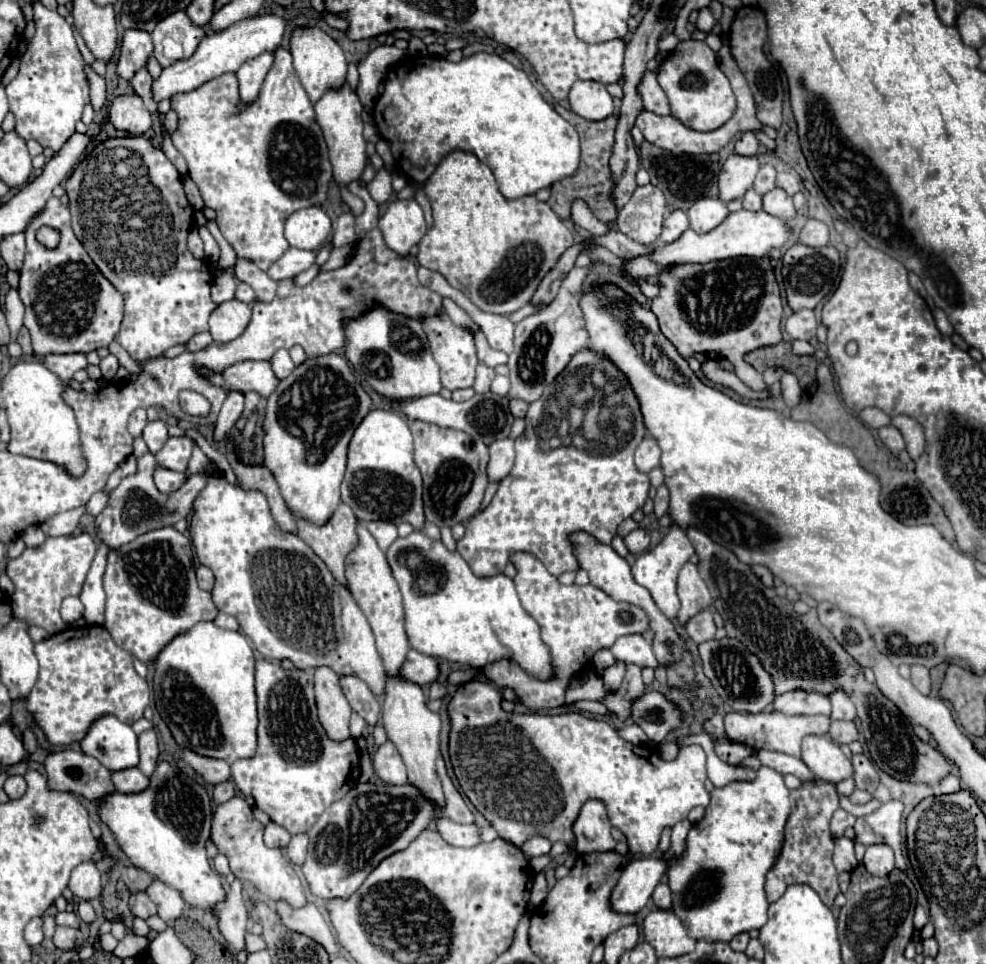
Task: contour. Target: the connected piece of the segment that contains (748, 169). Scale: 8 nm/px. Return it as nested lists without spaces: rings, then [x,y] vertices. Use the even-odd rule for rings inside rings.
[[[735,153],[729,155],[719,173],[719,199],[721,201],[741,199],[745,191],[753,185],[757,171],[759,171],[757,157],[741,157]]]

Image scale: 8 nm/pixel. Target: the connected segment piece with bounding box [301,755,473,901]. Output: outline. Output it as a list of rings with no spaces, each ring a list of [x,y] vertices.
[[[441,755],[437,757],[437,775],[443,783],[443,793],[445,793],[445,805],[443,807],[437,807],[433,801],[425,799],[425,795],[415,785],[401,785],[401,787],[395,787],[395,789],[377,791],[377,789],[373,789],[373,783],[359,783],[343,799],[333,803],[331,811],[327,809],[317,819],[315,829],[311,827],[311,831],[309,831],[309,853],[307,853],[307,861],[303,863],[301,871],[307,879],[307,885],[309,885],[311,893],[325,899],[325,901],[329,901],[329,899],[349,899],[361,887],[361,883],[367,879],[367,875],[383,859],[391,857],[397,851],[407,849],[409,843],[413,839],[417,839],[419,833],[425,831],[427,825],[431,821],[435,821],[437,817],[447,817],[455,823],[473,823],[473,813],[469,811],[461,793],[457,791],[451,777],[447,775],[447,767],[445,767],[445,761],[443,761]]]

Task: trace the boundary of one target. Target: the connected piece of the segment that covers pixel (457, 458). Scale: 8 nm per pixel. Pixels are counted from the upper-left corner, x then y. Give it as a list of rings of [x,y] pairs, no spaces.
[[[413,421],[411,433],[415,437],[415,463],[423,475],[427,521],[435,523],[437,527],[453,527],[455,523],[469,521],[479,513],[479,505],[487,489],[487,445],[463,431],[445,429],[425,421]]]

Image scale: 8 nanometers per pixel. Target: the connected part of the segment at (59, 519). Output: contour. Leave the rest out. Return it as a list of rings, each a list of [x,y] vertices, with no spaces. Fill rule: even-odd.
[[[77,507],[71,511],[63,511],[53,515],[51,519],[47,519],[45,523],[41,523],[41,529],[45,535],[49,537],[59,537],[59,535],[71,535],[81,519],[81,515],[85,513],[85,507]]]

